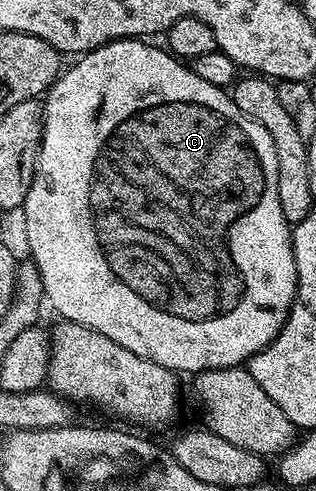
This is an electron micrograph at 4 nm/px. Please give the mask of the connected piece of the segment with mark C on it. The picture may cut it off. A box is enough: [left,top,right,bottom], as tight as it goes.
[22,37,296,373]

